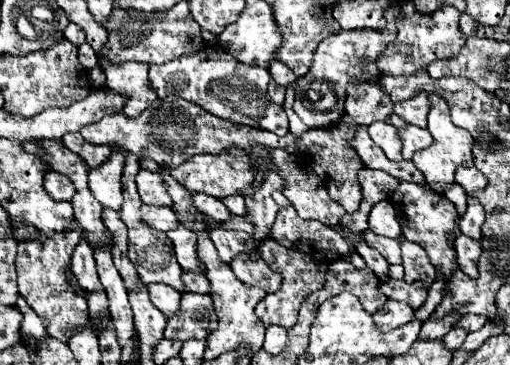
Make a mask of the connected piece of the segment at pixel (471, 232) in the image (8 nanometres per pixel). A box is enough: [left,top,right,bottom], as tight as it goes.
[459,196,485,240]

